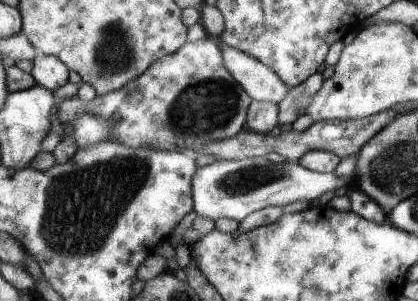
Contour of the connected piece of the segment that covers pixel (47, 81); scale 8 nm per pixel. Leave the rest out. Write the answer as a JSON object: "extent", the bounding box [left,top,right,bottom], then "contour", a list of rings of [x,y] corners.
{"extent":[32,55,70,91],"contour":[[[38,55],[32,74],[43,87],[54,91],[69,81],[70,67],[59,56]]]}

